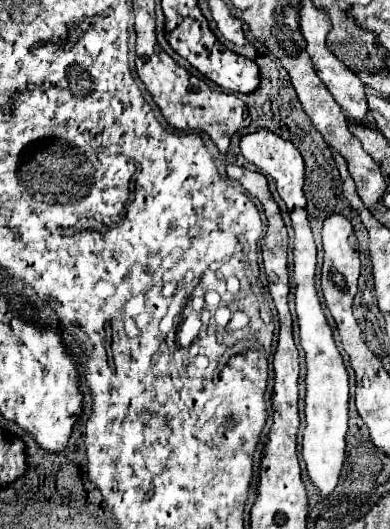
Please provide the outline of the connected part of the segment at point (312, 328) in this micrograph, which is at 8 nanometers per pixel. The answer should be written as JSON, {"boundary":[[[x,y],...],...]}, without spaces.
{"boundary":[[[293,209],[289,213],[295,229],[295,307],[299,317],[299,339],[305,351],[307,361],[307,395],[305,395],[305,419],[307,427],[303,433],[303,459],[307,463],[307,473],[315,487],[321,491],[321,497],[327,497],[339,481],[343,459],[345,459],[345,435],[347,435],[347,411],[349,411],[349,373],[343,365],[343,357],[337,351],[333,331],[321,309],[317,289],[315,289],[315,267],[317,267],[317,249],[313,243],[313,233],[307,221],[305,209]]]}

